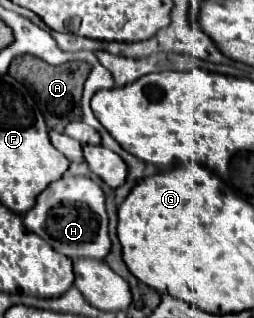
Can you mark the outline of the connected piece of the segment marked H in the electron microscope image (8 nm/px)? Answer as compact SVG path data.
M64 173L58 181L52 181L36 199L34 207L22 215L24 225L40 235L48 245L52 245L58 253L80 259L104 259L110 253L110 237L108 237L108 215L104 207L104 191L88 177L76 177Z

